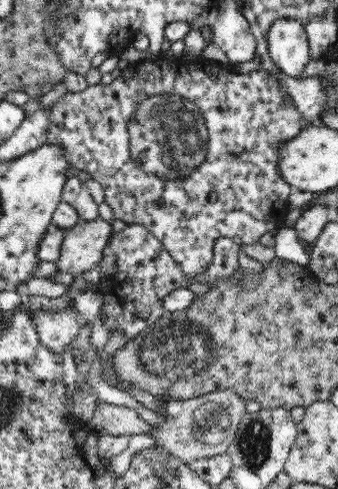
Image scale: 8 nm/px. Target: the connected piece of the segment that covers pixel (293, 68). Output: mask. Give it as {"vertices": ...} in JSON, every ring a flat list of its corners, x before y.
{"vertices":[[279,18,268,30,268,54,271,60,287,75,300,78,311,61,309,38,305,23,290,18]]}

